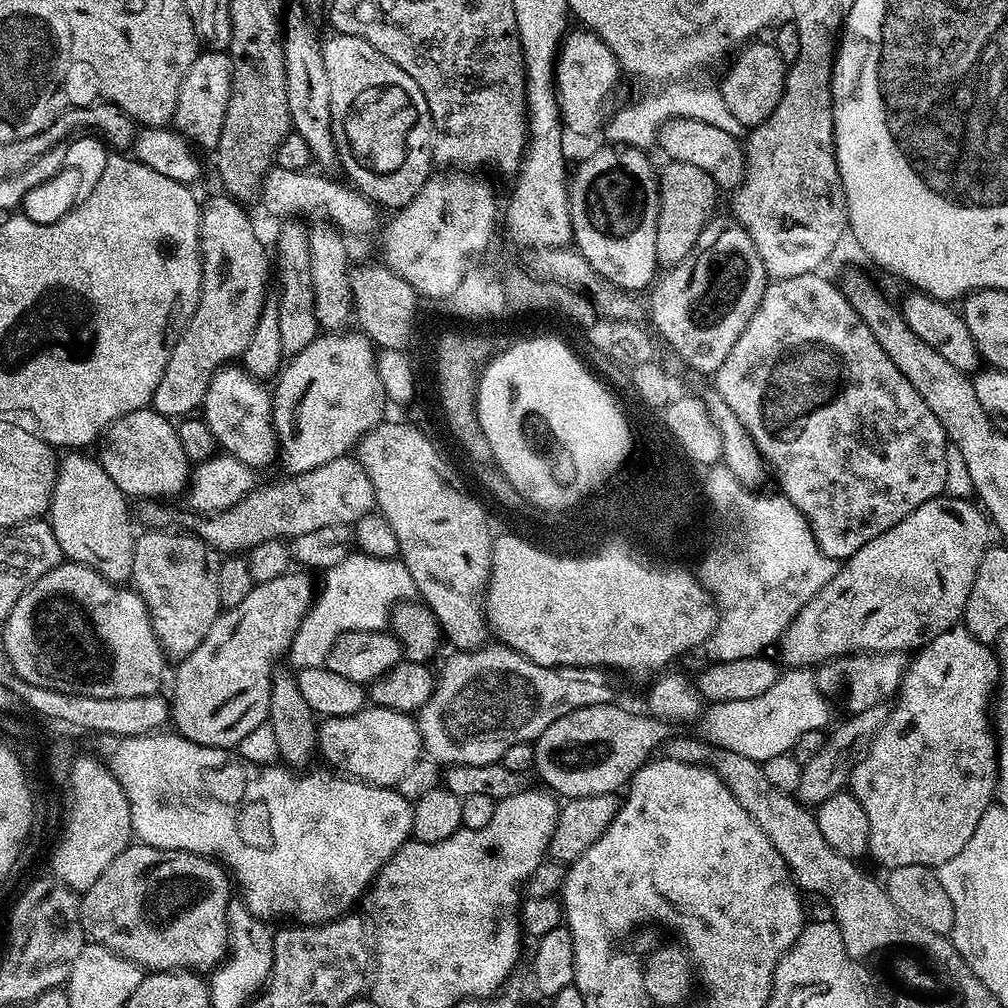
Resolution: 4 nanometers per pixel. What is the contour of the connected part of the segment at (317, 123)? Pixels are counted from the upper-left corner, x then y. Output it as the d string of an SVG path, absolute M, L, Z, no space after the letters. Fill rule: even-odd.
M301 5L292 7L288 12L288 24L286 20L286 27L283 29L282 32L282 39L284 41L284 65L286 66L286 102L290 106L290 114L291 114L291 120L292 120L292 128L293 131L298 132L302 138L304 138L304 141L309 146L311 159L317 164L320 163L328 168L333 168L337 165L339 156L336 152L336 143L333 140L333 132L332 132L332 119L330 118L330 80L327 77L326 73L326 66L325 66L325 60L324 60L324 54L322 49L322 44L320 41L320 38L317 38L309 20L308 16L309 13L307 12L307 9L305 7L302 7Z

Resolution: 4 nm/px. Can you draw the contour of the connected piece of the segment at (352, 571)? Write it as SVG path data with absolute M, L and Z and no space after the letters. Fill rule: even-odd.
M356 550L338 562L338 566L327 569L323 576L324 585L321 588L319 585L312 609L302 618L302 626L298 626L298 634L294 634L286 653L296 670L325 667L334 642L343 632L387 629L397 605L417 595L414 578L410 578L410 570L406 570L404 561L399 558L372 557Z

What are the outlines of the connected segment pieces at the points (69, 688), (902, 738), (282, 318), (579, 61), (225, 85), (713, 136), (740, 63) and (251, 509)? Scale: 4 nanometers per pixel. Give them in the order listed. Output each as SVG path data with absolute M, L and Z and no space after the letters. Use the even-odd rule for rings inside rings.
M60 562L57 563L55 568L50 569L45 576L38 578L38 582L31 584L22 594L22 598L18 598L14 610L10 610L8 617L3 620L2 628L4 628L2 649L8 656L9 666L21 681L28 683L30 686L42 687L46 690L60 692L66 696L81 696L84 699L138 699L143 696L155 696L161 691L159 689L160 679L164 676L166 657L164 649L161 648L158 638L154 634L148 611L140 595L131 587L109 584L94 570L90 570L81 564Z
M953 626L947 632L938 634L909 659L908 668L900 683L899 693L894 700L896 705L894 703L891 705L886 722L876 731L876 737L859 757L856 767L852 769L850 791L856 801L866 810L866 818L870 826L868 852L878 863L885 864L885 869L888 870L911 864L939 866L945 864L950 858L954 858L954 854L958 854L958 850L962 850L962 846L970 842L970 834L974 834L978 821L982 819L982 814L986 814L986 810L992 805L998 792L998 740L994 735L993 721L990 719L990 701L998 688L1000 661L993 649L991 652L978 637L971 636L967 632L969 631L967 627L964 627L965 629L960 627Z
M292 218L280 228L276 236L276 252L274 248L274 264L280 267L280 293L278 299L278 323L282 350L285 357L297 356L318 334L315 318L314 285L310 274L310 240L309 225L299 219Z
M569 31L565 35L555 62L556 101L560 104L560 119L569 133L596 132L599 128L601 131L609 111L608 99L622 77L622 66L610 46L606 46L595 32L579 31Z
M201 51L190 70L186 70L186 78L182 78L180 101L174 117L176 131L181 132L197 149L215 149L222 134L222 122L226 118L226 106L230 102L231 89L232 61L229 60L227 51Z
M674 118L660 127L658 148L668 155L669 161L682 160L706 170L716 179L717 189L735 190L744 180L746 148L734 134L710 126L710 122L700 122L698 118Z
M745 43L735 53L736 61L729 66L724 81L718 84L722 98L726 98L726 106L730 106L730 114L746 126L755 126L770 118L784 93L786 62L778 54L775 43L756 43Z
M351 455L339 456L309 472L292 474L286 479L288 480L280 484L258 486L249 492L246 499L239 500L232 508L203 517L196 529L197 536L219 553L242 554L256 545L261 545L262 542L310 534L310 530L322 530L322 526L352 526L376 508L376 495L370 478L359 459Z

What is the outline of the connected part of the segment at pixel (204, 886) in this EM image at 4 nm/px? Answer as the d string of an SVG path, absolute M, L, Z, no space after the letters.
M139 842L129 843L124 852L118 854L118 858L114 858L112 865L100 875L98 882L94 882L94 886L90 886L79 897L80 924L84 928L85 937L93 944L109 948L115 956L121 956L122 959L129 960L132 964L140 965L141 969L149 973L177 970L191 970L197 974L207 973L215 969L228 954L228 918L226 899L224 900L224 880L220 877L219 871L221 872L221 869L206 856L195 856L192 852L163 852Z

